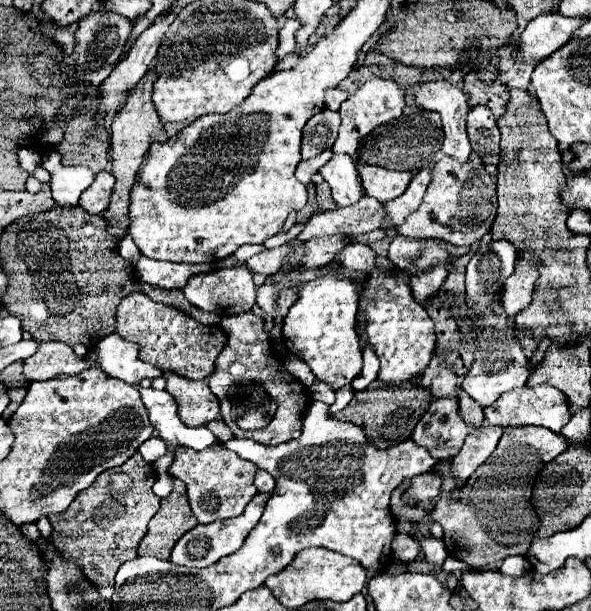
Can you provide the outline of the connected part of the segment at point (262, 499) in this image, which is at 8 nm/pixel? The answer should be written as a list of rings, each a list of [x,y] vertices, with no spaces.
[[[259,492],[259,494],[255,494],[253,500],[247,504],[243,516],[237,516],[235,520],[221,520],[221,522],[217,522],[217,524],[207,524],[207,526],[199,524],[199,526],[195,526],[193,530],[189,530],[187,534],[183,534],[183,536],[179,538],[179,542],[175,544],[175,548],[173,548],[169,560],[171,560],[173,564],[179,564],[179,566],[207,568],[207,566],[215,564],[219,558],[237,552],[237,550],[243,546],[247,534],[249,534],[249,532],[253,530],[253,526],[259,522],[259,518],[261,518],[261,514],[263,514],[263,508],[265,508],[265,504],[267,504],[267,500],[269,500],[271,496],[273,496],[273,492]]]

